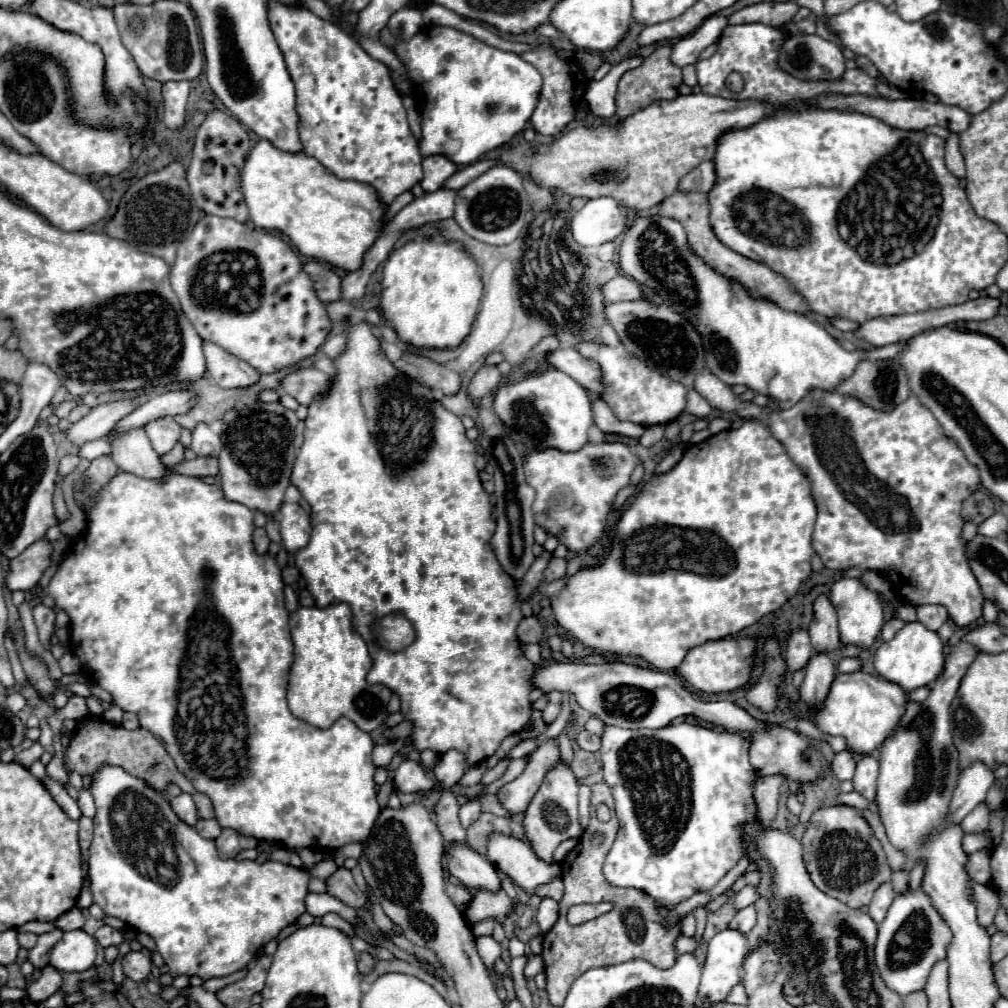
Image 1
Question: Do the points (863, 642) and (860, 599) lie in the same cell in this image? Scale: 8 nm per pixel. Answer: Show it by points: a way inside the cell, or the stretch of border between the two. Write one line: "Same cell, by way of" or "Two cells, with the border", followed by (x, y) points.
Same cell, by way of (865, 640)

